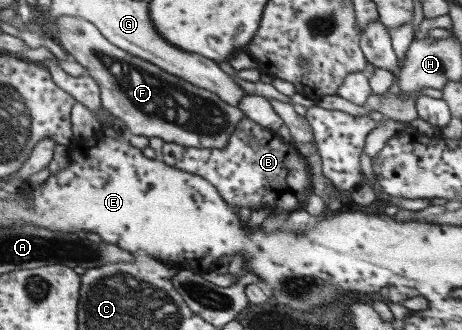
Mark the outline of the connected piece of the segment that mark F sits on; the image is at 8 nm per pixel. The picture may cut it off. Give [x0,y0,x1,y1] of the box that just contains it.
[51,16,245,149]

